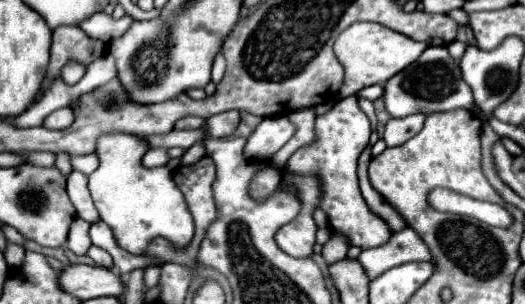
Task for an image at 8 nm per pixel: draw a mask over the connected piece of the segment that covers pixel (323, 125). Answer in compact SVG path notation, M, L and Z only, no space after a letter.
M349 96L339 100L327 114L319 116L315 122L315 140L307 148L299 148L285 164L287 172L293 174L317 174L323 180L323 200L321 210L327 212L329 224L335 232L343 232L351 246L375 248L389 240L391 230L383 220L369 212L365 204L359 182L357 182L357 158L369 144L369 120L361 112L357 98Z

